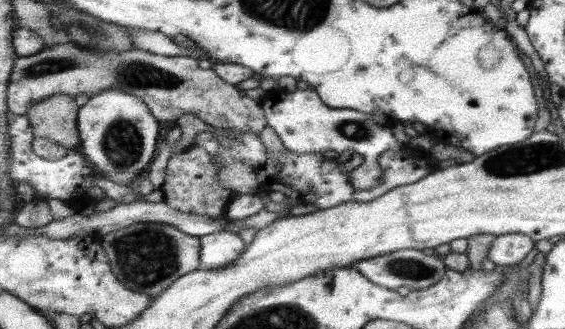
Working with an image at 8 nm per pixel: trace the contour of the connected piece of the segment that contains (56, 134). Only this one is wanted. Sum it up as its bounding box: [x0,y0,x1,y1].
[27,94,83,151]

